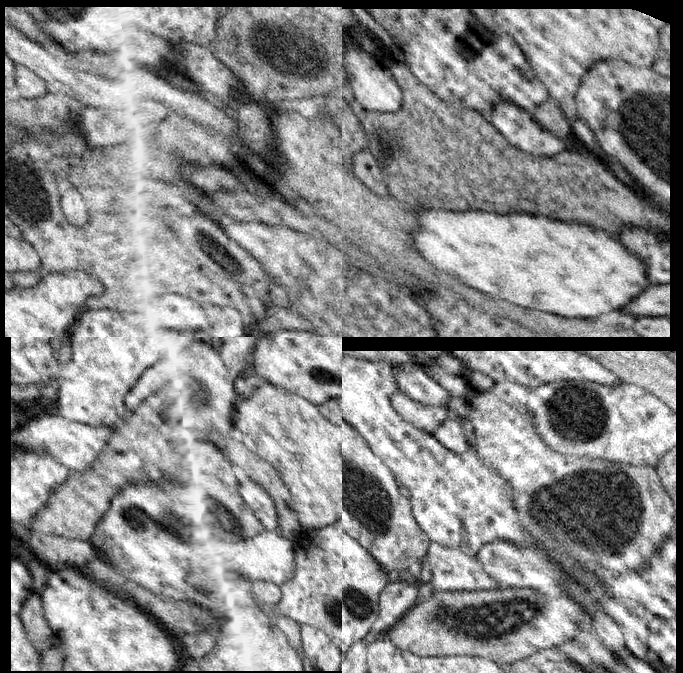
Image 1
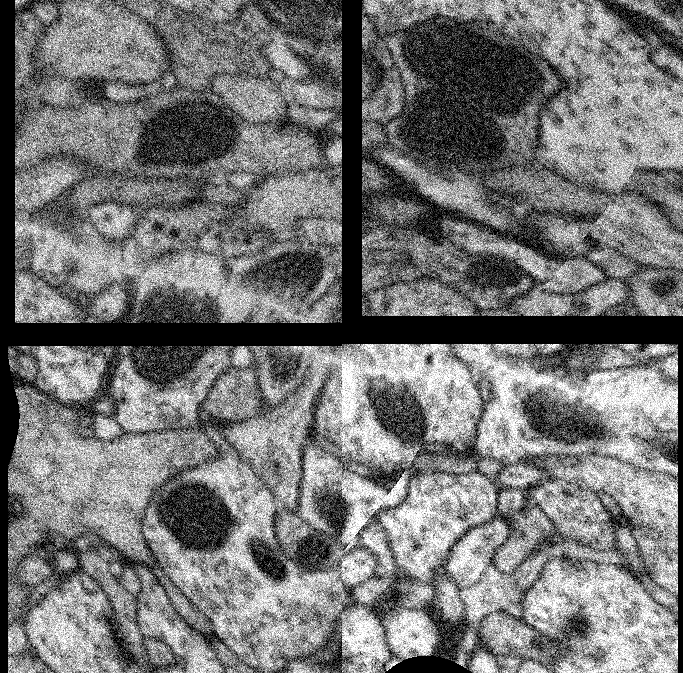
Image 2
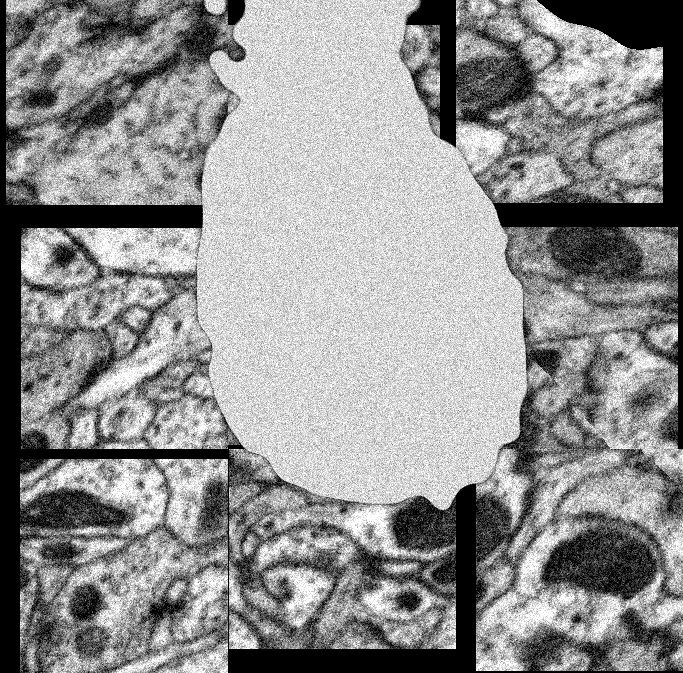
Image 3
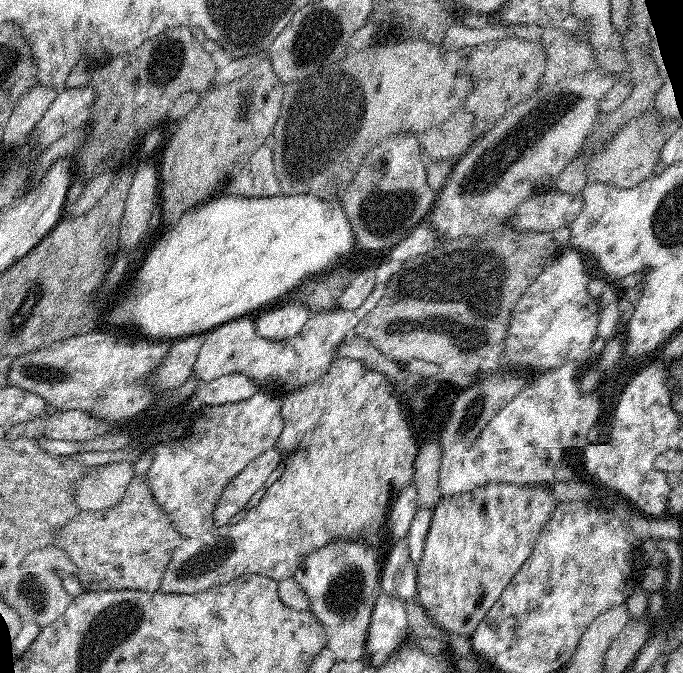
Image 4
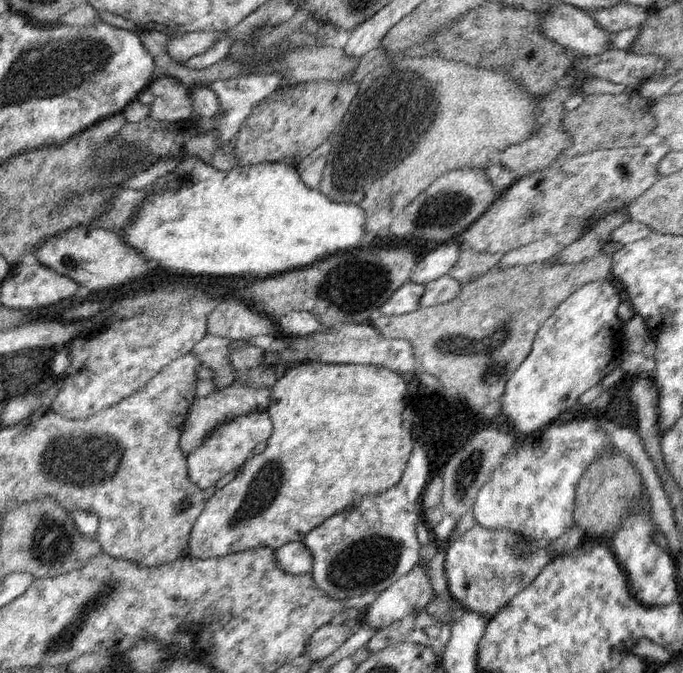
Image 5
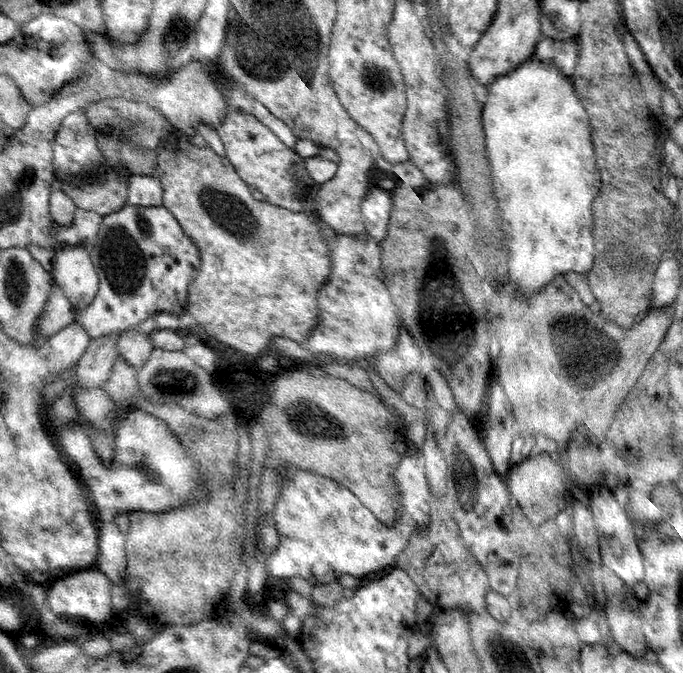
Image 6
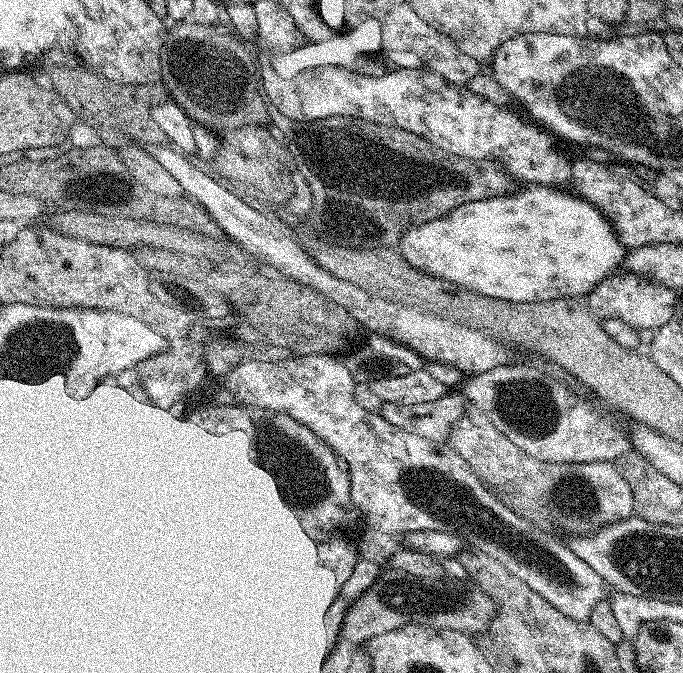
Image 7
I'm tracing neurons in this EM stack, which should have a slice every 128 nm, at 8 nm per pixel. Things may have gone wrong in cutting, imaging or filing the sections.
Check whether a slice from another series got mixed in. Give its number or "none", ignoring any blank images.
none

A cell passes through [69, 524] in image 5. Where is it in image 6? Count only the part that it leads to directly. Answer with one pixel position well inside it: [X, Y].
[169, 39]

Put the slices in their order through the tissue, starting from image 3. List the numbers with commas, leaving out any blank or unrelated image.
3, 2, 7, 1, 6, 5, 4

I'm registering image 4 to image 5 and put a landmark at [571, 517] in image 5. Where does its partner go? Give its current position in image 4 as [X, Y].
[551, 467]

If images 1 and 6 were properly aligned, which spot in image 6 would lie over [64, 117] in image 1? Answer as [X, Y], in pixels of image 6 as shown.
[567, 625]

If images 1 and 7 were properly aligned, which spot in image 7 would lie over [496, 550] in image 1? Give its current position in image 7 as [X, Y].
[456, 528]

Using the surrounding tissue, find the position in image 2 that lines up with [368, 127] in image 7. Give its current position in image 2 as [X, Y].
[466, 22]

